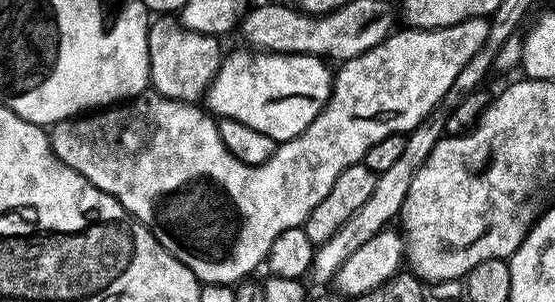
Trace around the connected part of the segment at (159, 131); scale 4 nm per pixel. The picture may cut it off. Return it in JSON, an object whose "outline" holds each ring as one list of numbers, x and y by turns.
{"outline":[[467,18,465,22,458,22,455,26,442,26,438,30,405,29,399,29,391,34,379,46,364,52,359,58,349,58,339,69,342,71,339,72,338,79,332,82,330,98,326,102,326,107,320,112,320,116,311,118,297,136,281,143,275,149,274,155,262,166,249,166,236,160,236,156,232,156,228,152,228,148,224,148,224,140,220,140,215,119,213,117,206,118,207,111,205,109,187,102,173,102,172,99,163,98,161,94,153,92,109,108,98,108,93,112,86,112,81,116,65,118,63,122,53,123,48,130,50,147,54,149,55,156,61,162,68,164,76,172,80,172,96,188,108,192,126,209,131,219,147,226,162,247,172,256,176,256,176,260,180,260,196,275,199,283,234,284,242,280,237,280,237,278,252,273,257,266,261,267,265,263,266,254,272,248,272,240,276,240,276,236,280,236,280,232,293,226,302,226,305,223,312,208,316,208,316,204,320,204,320,200,324,200,324,196,328,196,328,188,332,188,332,184,336,184,336,176,340,176,340,172,344,172,344,168,359,165,365,159,368,148,372,148,372,144,376,144,376,140,384,140,384,136,393,134,406,134,435,113,437,106,434,105,442,97,445,99,449,95,456,76,460,76,460,70,486,45,490,23,486,18]]}

